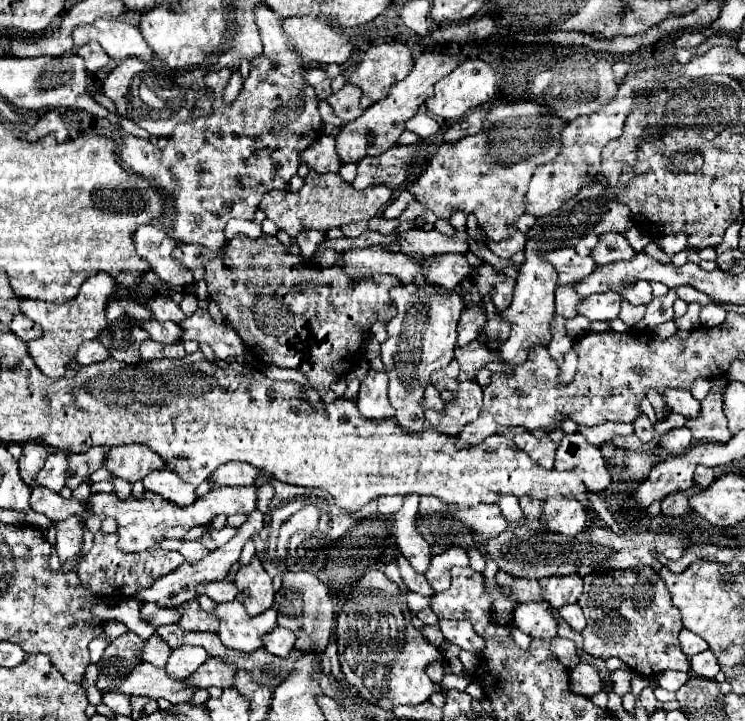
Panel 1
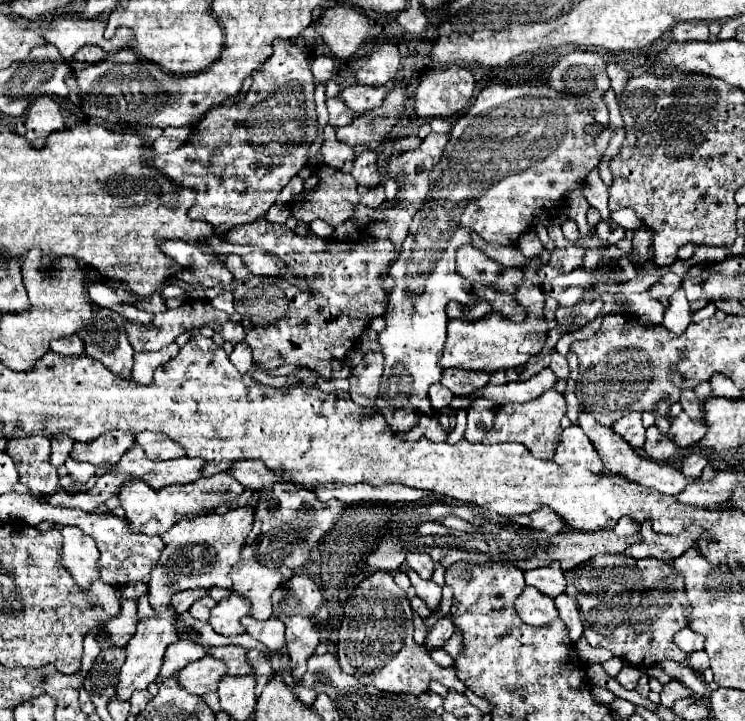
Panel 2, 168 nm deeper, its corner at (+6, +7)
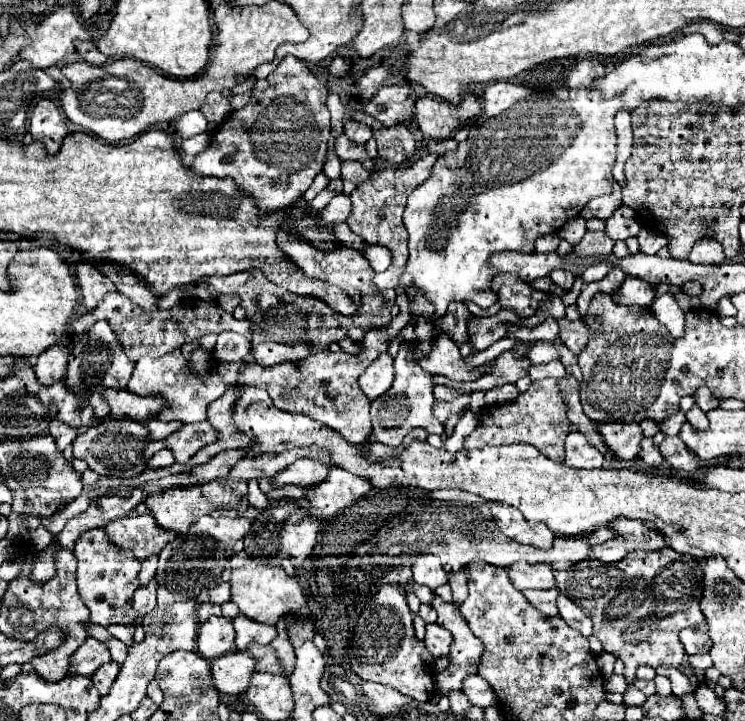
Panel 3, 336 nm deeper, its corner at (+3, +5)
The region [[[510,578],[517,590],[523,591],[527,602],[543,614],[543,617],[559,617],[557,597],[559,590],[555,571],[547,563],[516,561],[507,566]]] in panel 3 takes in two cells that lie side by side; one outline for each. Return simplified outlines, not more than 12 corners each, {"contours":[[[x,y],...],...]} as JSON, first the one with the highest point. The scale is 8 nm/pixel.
{"contours":[[[550,564],[507,566],[517,590],[557,588]],[[527,589],[527,602],[543,617],[559,617],[559,590]]]}

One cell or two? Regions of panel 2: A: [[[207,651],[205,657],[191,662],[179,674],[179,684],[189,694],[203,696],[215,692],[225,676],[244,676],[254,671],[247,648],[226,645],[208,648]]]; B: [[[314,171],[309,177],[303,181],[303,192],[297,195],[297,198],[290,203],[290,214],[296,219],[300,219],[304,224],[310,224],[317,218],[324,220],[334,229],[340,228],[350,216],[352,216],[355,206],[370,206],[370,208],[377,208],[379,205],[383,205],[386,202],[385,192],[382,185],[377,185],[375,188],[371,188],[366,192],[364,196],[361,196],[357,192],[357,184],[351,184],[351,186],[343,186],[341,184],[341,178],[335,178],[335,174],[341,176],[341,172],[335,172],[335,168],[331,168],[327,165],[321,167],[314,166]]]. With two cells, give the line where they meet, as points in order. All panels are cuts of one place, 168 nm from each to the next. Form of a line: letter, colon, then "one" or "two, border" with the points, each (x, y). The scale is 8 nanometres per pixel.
A: two, border (208, 652), (227, 666), (228, 674)
B: one

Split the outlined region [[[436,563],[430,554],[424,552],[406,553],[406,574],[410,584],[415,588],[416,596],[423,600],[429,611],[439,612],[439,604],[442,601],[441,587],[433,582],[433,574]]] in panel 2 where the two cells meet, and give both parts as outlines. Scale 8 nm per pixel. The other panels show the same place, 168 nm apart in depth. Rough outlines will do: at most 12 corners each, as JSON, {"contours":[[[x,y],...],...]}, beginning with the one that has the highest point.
{"contours":[[[406,553],[405,568],[431,580],[436,563],[430,554]],[[407,569],[416,596],[432,613],[439,612],[441,587]]]}

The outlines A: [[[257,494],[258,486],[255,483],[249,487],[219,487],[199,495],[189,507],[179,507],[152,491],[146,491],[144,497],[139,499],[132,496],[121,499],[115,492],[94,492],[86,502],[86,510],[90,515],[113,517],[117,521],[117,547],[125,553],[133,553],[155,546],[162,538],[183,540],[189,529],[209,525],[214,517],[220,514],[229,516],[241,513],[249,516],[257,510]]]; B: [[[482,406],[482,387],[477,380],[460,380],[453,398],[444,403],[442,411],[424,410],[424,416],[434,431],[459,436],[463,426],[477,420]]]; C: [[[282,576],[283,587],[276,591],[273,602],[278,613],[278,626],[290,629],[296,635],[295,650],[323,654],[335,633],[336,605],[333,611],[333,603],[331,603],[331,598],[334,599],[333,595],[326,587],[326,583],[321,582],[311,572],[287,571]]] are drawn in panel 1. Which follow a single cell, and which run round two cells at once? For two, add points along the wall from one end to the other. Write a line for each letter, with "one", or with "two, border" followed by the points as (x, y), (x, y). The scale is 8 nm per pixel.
A: one
B: one
C: one

